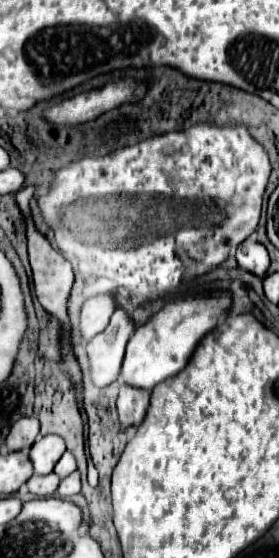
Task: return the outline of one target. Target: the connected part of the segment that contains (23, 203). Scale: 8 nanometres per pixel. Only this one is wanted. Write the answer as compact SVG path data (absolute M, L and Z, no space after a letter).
M26 186L26 188L22 188L22 190L16 194L16 202L18 202L18 206L20 206L20 210L22 210L24 214L30 212L30 198L32 198L32 194L34 194L34 186Z

